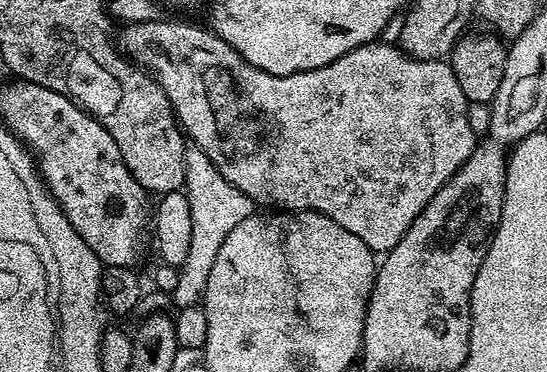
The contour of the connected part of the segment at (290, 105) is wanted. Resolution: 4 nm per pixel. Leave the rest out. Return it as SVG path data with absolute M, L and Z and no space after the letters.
M146 22L145 24L126 24L123 30L118 31L117 45L136 66L142 66L148 74L155 77L155 82L161 84L161 88L169 96L169 104L173 108L176 119L186 137L193 146L199 149L212 161L221 176L229 182L233 188L245 192L249 200L259 208L274 208L279 212L294 212L297 210L312 210L318 214L329 216L345 232L353 232L353 236L361 236L370 250L386 252L392 250L400 240L409 232L409 228L417 216L431 200L437 196L437 192L449 181L469 160L469 156L476 148L477 135L471 127L469 103L465 92L461 92L461 84L457 84L457 76L453 76L453 68L450 61L434 58L433 60L421 60L411 58L398 45L376 40L367 42L363 46L353 48L353 52L345 52L333 64L322 66L309 72L297 72L289 76L273 76L242 58L230 44L221 40L215 31L210 28L202 30L191 22Z

